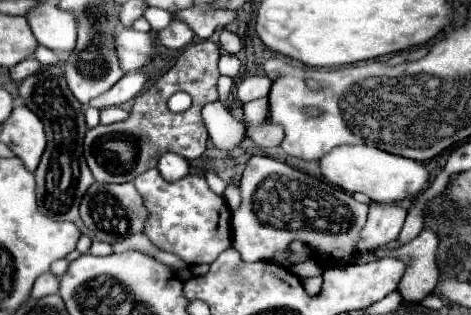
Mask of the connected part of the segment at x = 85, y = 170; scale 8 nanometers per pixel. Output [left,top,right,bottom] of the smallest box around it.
[20,66,94,234]

